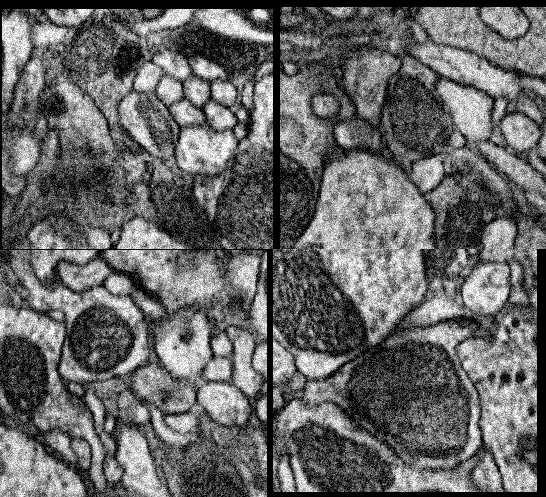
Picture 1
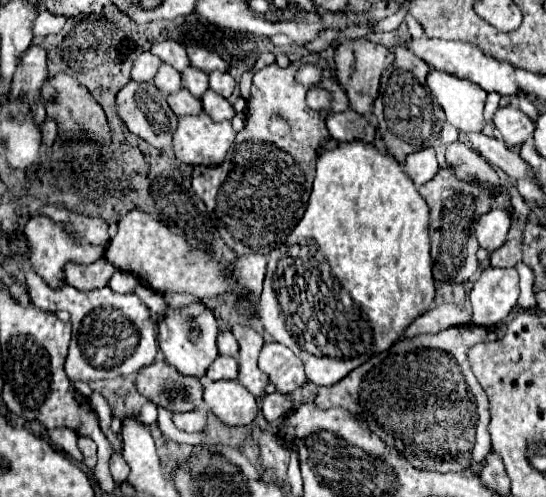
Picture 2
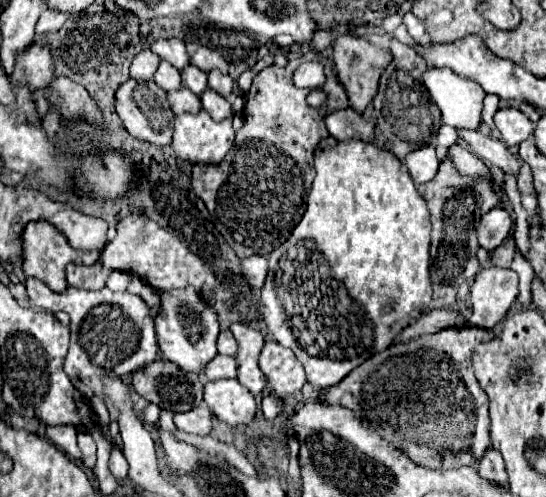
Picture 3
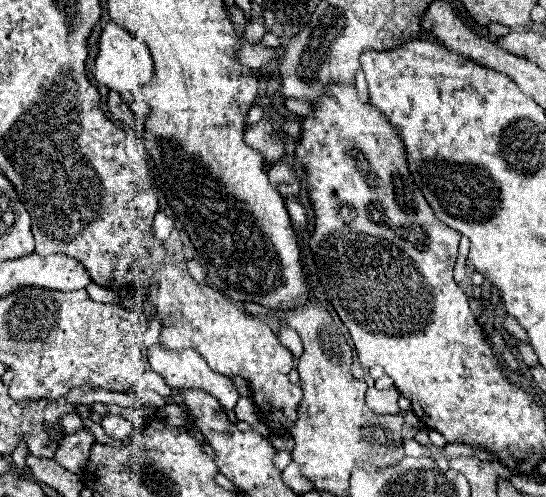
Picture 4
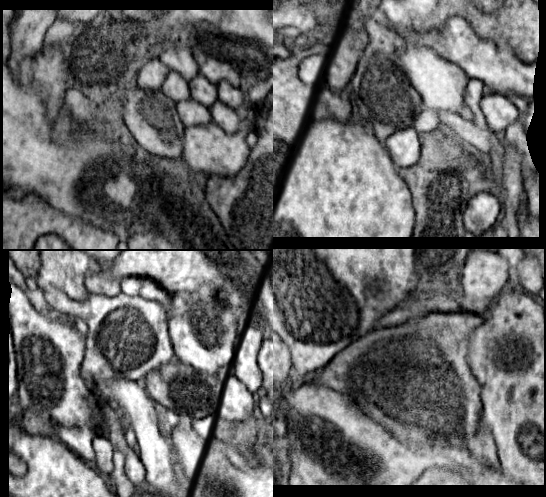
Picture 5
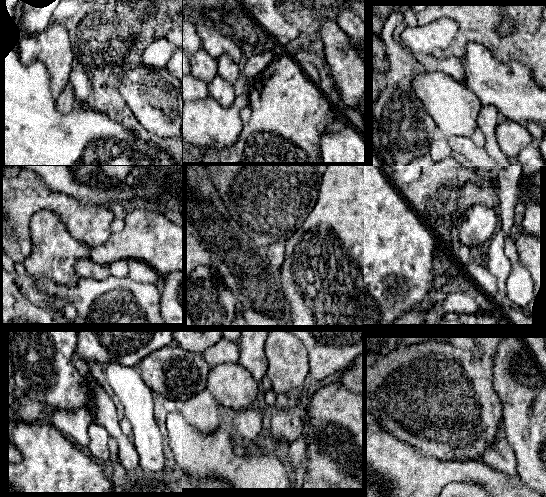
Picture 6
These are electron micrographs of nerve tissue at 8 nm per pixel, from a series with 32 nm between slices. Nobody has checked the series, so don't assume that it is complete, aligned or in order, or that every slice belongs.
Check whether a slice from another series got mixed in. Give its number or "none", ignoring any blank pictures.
4

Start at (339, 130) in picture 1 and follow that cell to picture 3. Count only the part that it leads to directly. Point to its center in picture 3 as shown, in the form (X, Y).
(344, 125)

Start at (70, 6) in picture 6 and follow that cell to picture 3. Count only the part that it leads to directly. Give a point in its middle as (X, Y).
(49, 22)

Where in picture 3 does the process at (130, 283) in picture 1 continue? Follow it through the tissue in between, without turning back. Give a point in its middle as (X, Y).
(119, 282)

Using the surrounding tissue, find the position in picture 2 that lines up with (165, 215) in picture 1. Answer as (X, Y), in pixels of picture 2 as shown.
(163, 206)

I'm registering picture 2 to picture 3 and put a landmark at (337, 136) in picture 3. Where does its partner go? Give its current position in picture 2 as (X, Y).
(337, 136)

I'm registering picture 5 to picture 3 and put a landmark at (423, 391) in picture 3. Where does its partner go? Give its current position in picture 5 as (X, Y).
(412, 375)

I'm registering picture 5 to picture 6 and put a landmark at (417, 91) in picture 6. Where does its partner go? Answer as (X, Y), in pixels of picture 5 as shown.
(397, 63)

